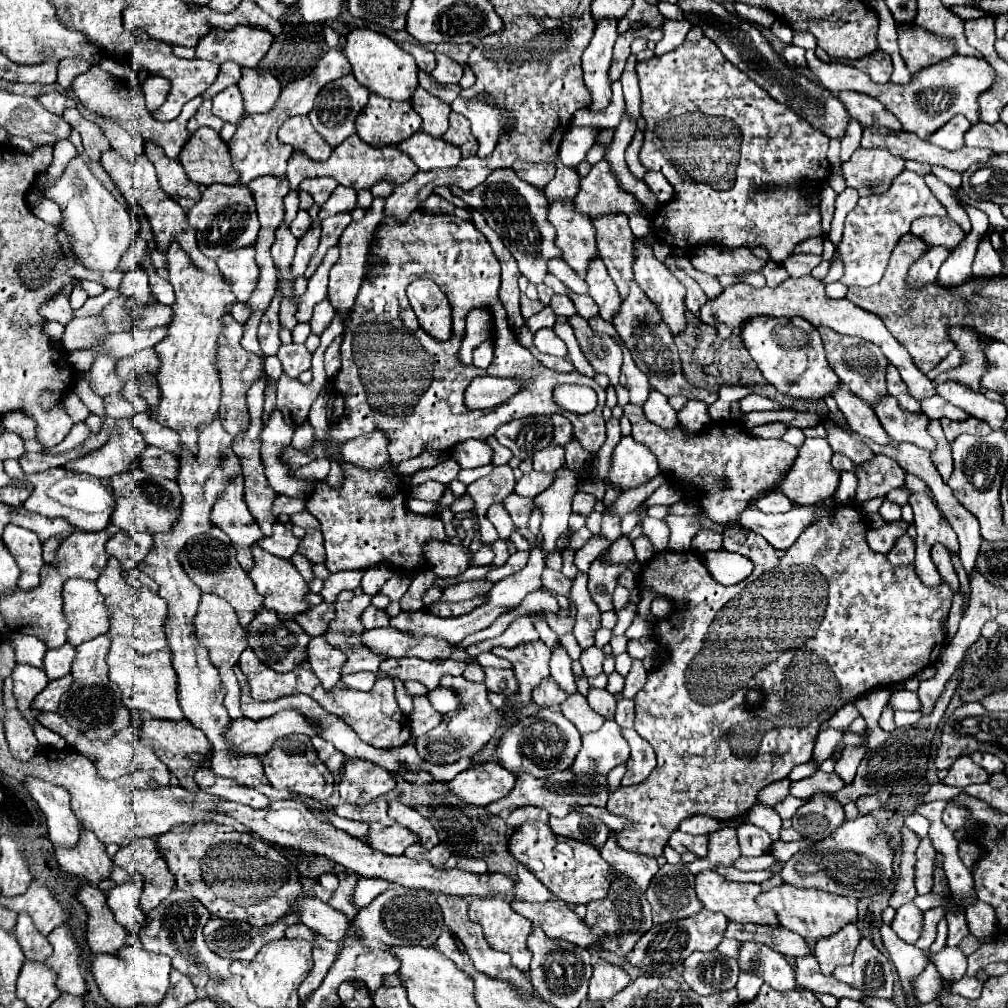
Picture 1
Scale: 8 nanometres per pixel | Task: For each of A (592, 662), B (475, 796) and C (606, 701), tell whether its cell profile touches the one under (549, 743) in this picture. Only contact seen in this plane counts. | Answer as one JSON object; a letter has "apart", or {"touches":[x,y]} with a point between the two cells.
{"A":"apart","B":{"touches":[504,768]},"C":"apart"}

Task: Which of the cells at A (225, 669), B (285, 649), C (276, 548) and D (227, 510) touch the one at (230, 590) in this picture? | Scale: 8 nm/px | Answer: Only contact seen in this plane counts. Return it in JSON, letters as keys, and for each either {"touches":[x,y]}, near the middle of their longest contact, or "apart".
{"A":{"touches":[228,604]},"B":{"touches":[255,616]},"C":"apart","D":{"touches":[234,548]}}

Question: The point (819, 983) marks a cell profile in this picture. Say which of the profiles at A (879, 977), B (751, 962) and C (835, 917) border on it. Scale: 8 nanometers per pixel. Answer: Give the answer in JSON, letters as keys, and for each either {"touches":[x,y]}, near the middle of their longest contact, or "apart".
{"A":{"touches":[850,984]},"B":{"touches":[794,978]},"C":"apart"}

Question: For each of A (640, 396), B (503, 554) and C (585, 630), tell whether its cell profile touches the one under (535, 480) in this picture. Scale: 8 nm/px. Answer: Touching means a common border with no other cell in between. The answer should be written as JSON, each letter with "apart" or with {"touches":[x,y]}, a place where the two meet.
{"A":"apart","B":"apart","C":"apart"}

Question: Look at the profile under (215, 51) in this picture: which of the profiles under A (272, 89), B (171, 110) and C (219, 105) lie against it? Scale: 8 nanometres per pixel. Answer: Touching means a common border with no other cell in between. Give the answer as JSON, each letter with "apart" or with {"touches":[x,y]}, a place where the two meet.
{"A":{"touches":[250,67]},"B":{"touches":[208,61]},"C":"apart"}

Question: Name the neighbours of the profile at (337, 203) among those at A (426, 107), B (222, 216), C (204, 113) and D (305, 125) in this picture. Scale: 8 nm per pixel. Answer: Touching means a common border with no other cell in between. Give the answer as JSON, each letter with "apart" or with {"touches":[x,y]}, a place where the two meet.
{"A":"apart","B":"apart","C":"apart","D":"apart"}

